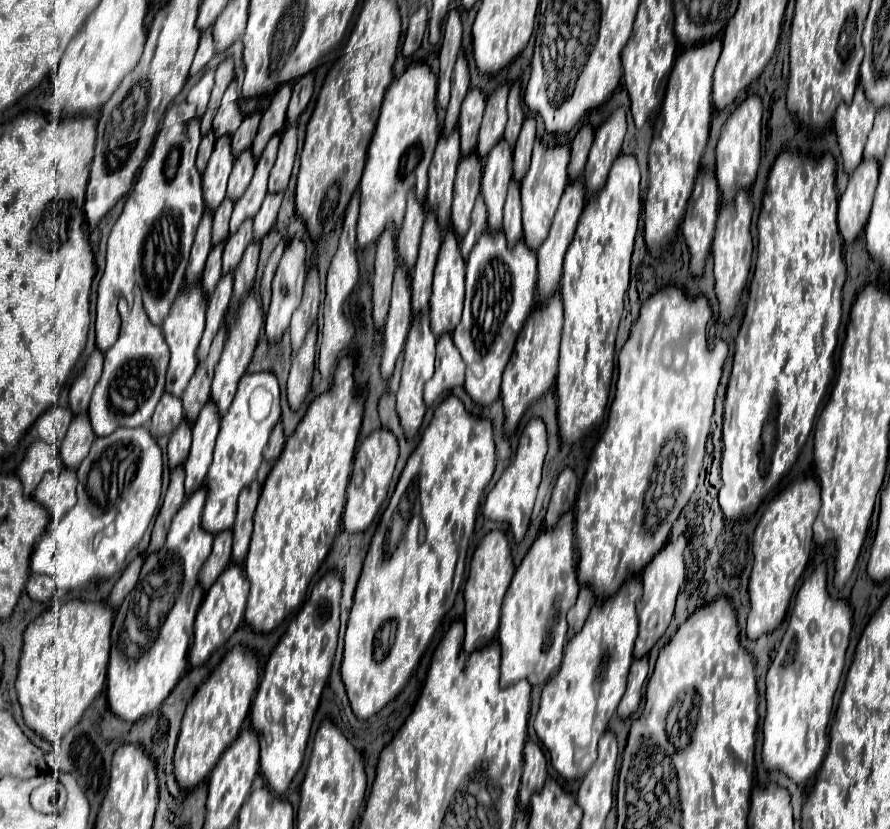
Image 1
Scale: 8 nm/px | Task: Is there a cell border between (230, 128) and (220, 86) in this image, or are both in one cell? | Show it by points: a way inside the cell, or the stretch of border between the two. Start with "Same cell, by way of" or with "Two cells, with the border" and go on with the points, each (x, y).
Two cells, with the border (211, 131), (212, 122), (220, 107), (224, 92), (228, 89), (231, 81), (235, 79)

